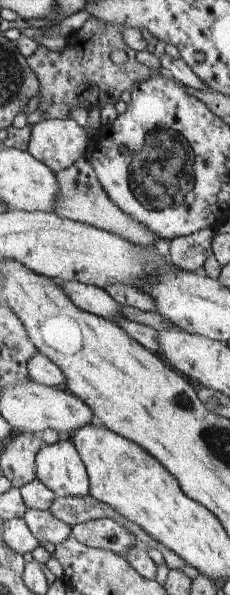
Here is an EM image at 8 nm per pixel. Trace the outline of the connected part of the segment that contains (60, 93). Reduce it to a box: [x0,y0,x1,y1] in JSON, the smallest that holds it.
[27,17,160,120]

